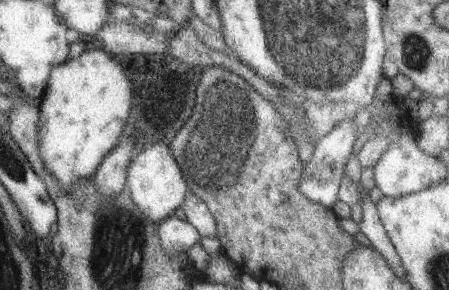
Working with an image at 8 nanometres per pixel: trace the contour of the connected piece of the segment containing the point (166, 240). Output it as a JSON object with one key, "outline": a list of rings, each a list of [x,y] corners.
{"outline":[[[176,215],[157,223],[157,235],[161,241],[160,247],[171,256],[187,252],[202,238],[191,223]]]}

